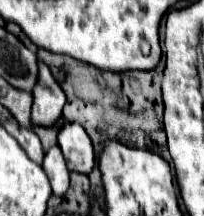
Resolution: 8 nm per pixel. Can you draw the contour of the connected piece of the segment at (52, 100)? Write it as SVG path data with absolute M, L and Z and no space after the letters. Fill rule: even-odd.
M38 63L38 87L34 87L34 105L32 105L32 123L42 127L52 127L60 117L66 105L66 93L52 77L48 65Z

